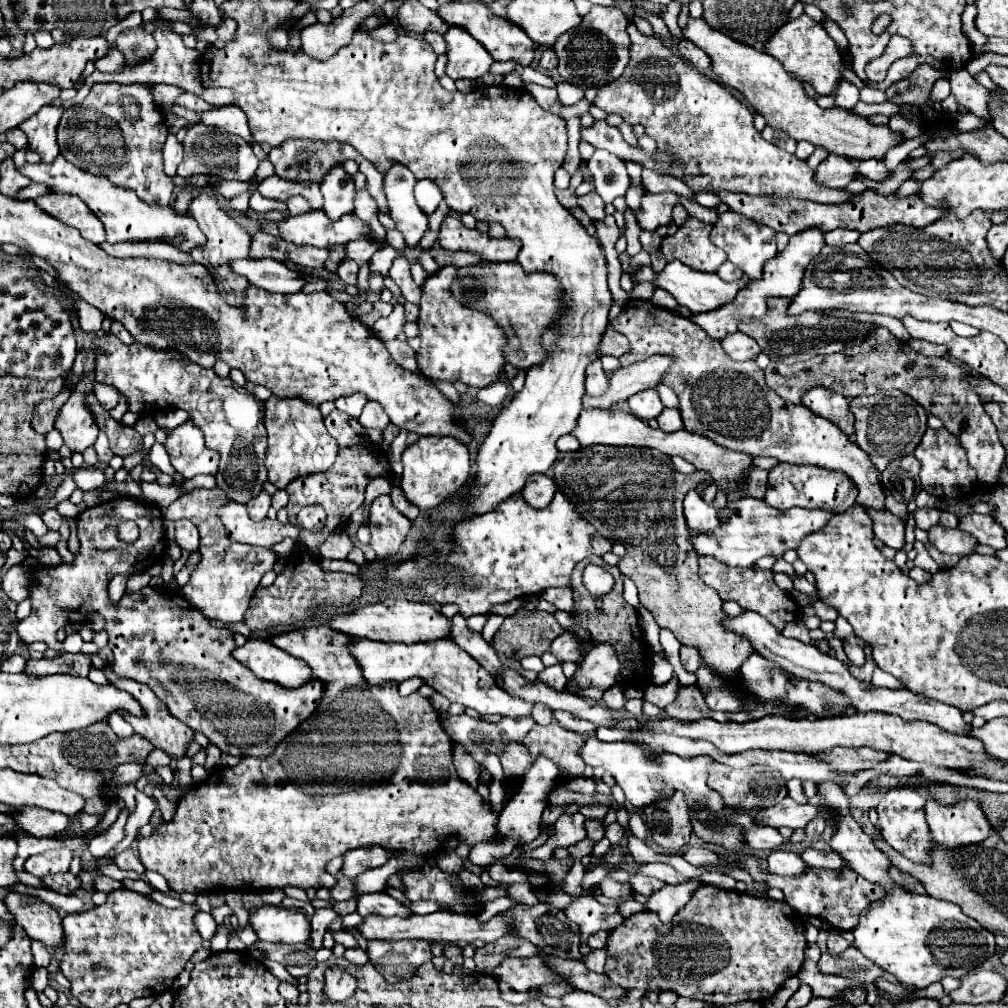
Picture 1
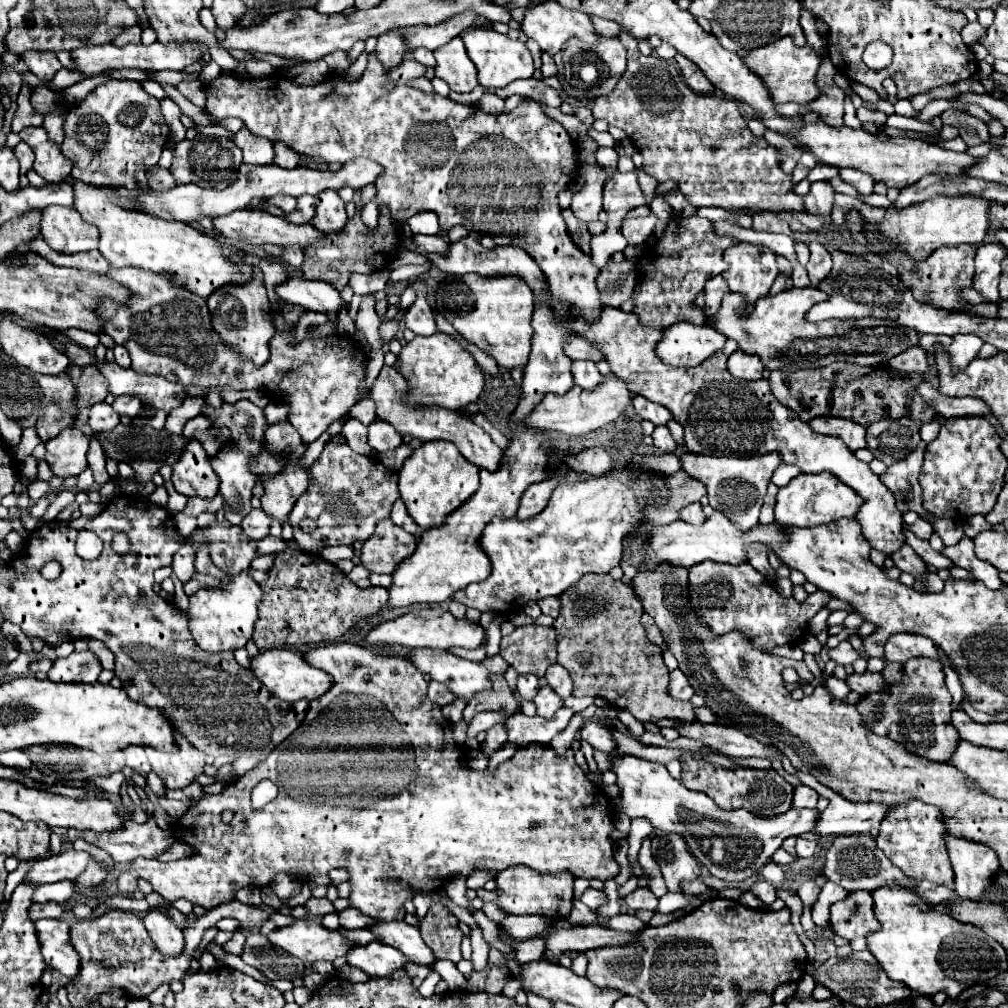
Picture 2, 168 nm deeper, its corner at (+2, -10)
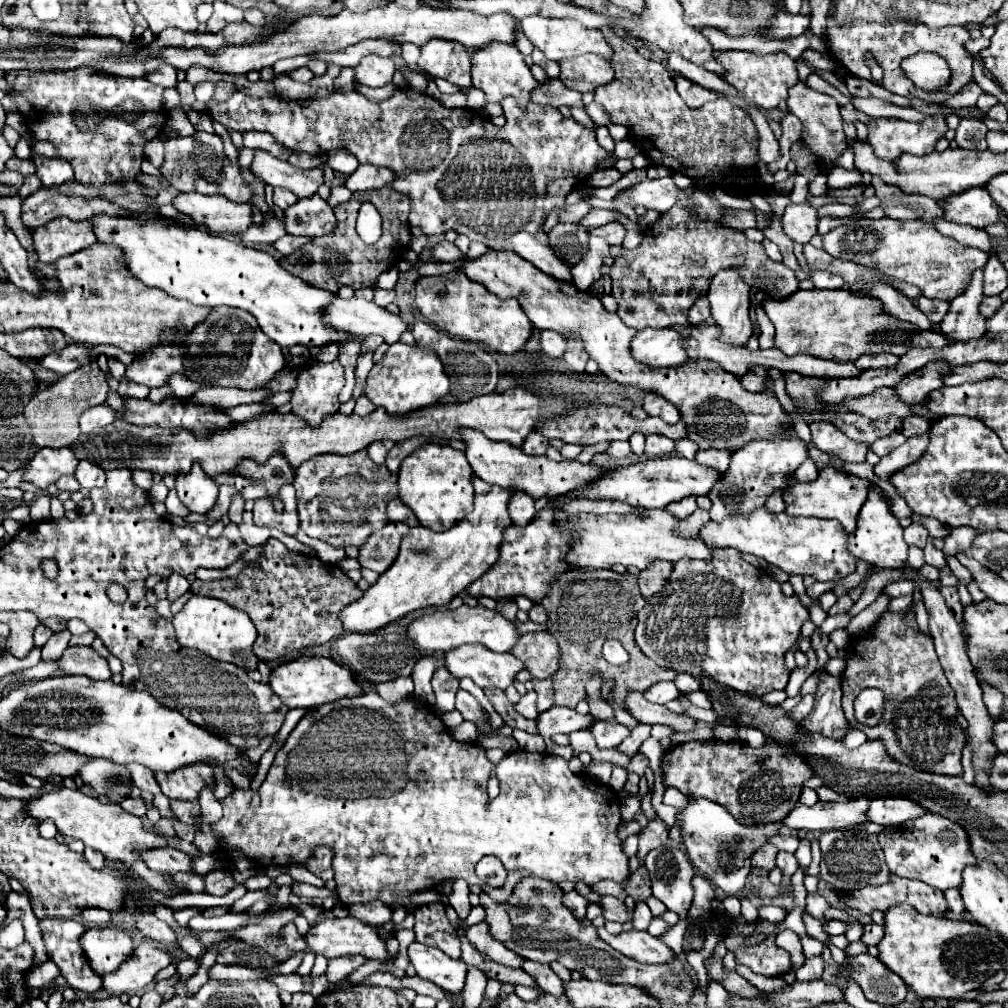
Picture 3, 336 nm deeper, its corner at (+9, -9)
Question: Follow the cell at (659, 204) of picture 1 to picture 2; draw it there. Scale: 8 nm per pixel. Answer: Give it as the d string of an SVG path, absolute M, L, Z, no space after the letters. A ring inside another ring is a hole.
M649 213L647 217L625 219L625 221L623 221L623 237L625 237L627 243L633 245L633 247L643 245L643 243L653 235L655 223L657 223L657 217L655 217L653 213Z

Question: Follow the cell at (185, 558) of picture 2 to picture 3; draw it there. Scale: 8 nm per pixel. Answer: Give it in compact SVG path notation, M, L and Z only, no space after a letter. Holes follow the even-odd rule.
M172 574L172 576L168 578L168 582L166 582L166 594L168 594L168 600L174 602L174 600L180 598L188 588L190 588L190 584L188 584L188 580L186 580L184 576Z

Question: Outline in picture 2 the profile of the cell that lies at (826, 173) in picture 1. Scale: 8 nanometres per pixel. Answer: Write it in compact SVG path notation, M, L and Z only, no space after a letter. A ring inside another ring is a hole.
M817 181L811 185L809 193L805 195L805 211L829 215L833 209L833 199L835 199L835 189L831 187L831 183L829 181Z

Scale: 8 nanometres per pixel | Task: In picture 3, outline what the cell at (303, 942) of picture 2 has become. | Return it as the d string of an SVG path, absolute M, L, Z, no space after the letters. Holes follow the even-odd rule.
M352 916L346 918L326 918L320 920L316 926L310 928L310 932L306 934L306 942L310 952L314 954L322 954L326 958L336 958L336 956L346 956L346 954L360 954L364 958L370 960L380 960L380 962L390 962L396 956L392 956L386 948L386 940L378 934L376 926L370 926L366 922L360 922Z

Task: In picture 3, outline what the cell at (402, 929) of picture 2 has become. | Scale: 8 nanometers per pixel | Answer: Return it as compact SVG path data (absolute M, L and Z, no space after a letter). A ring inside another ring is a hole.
M412 942L412 946L408 948L408 956L420 978L432 980L446 992L460 994L464 990L468 966L462 960L448 958L438 948L424 946L420 942Z

